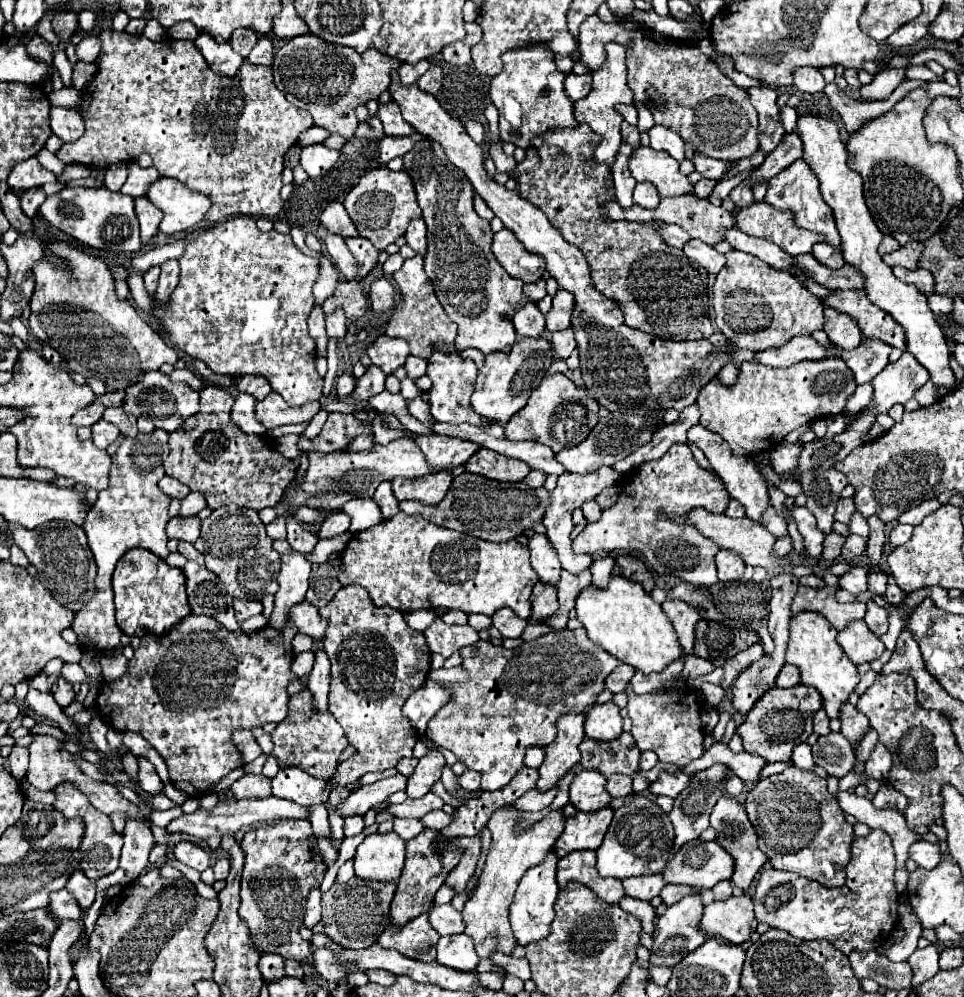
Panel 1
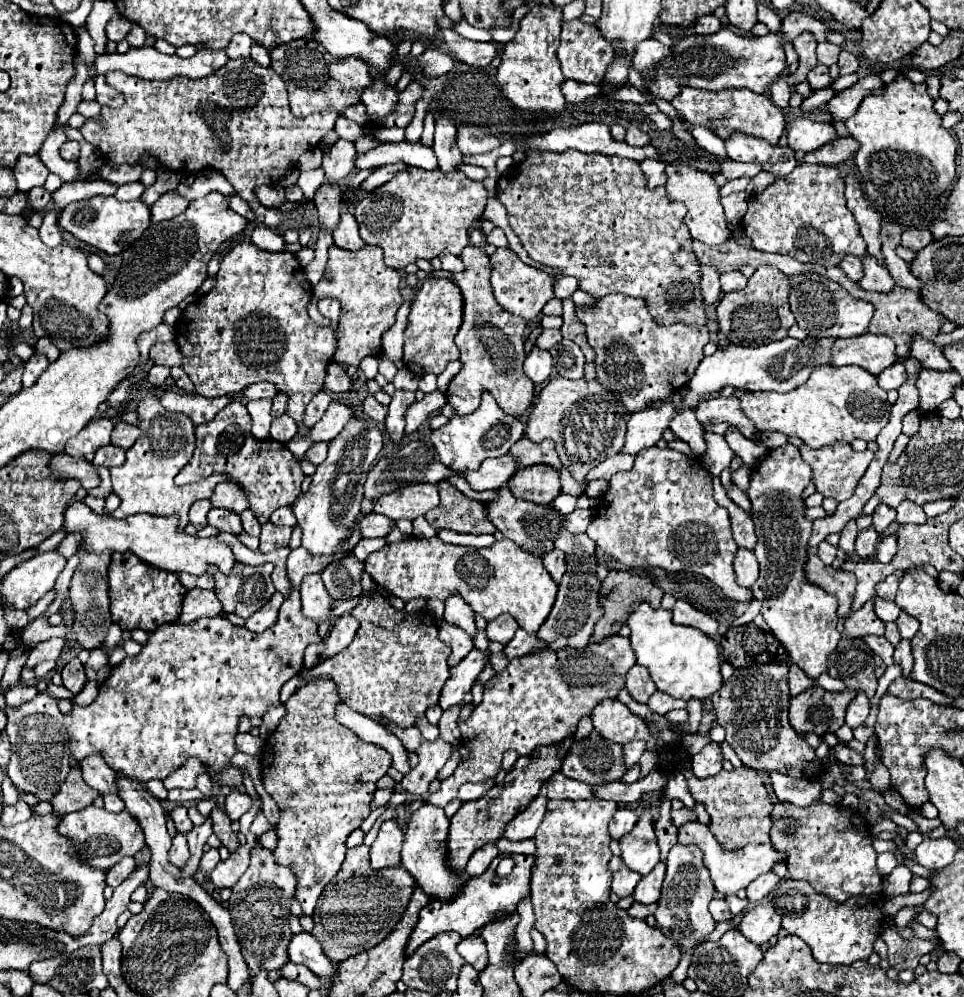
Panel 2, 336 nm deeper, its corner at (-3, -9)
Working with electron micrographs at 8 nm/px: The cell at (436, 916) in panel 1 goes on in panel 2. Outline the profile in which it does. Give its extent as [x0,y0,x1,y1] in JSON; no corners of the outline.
[456,935,488,971]

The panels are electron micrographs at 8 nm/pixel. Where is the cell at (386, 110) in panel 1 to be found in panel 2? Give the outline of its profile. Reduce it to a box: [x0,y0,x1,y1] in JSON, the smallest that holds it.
[360,77,398,121]

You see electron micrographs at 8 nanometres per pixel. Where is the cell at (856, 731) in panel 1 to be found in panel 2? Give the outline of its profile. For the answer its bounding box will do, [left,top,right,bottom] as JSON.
[846,693,870,729]

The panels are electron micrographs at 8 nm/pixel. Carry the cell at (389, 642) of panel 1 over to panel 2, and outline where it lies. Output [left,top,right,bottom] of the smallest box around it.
[300,589,450,729]

